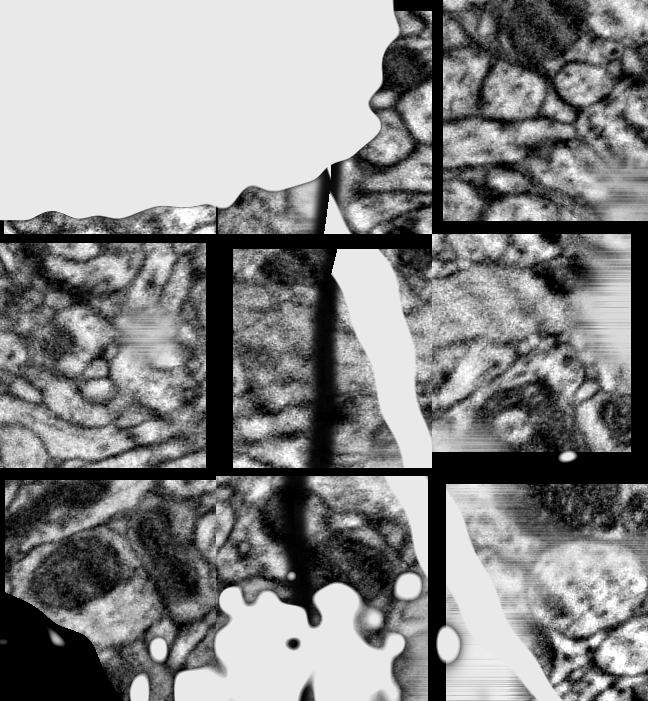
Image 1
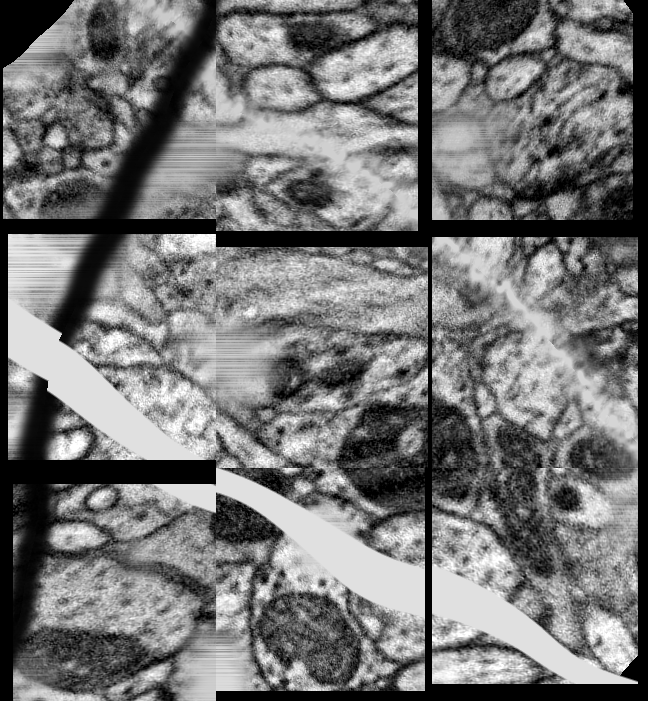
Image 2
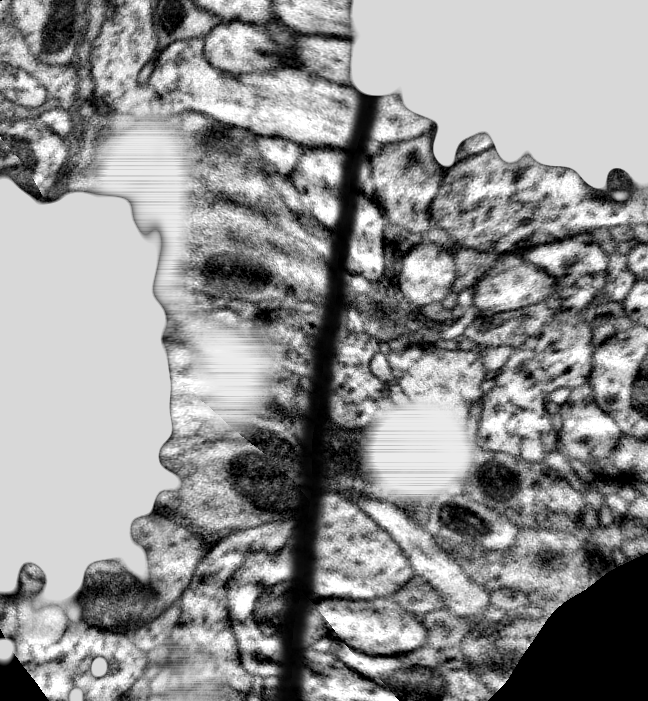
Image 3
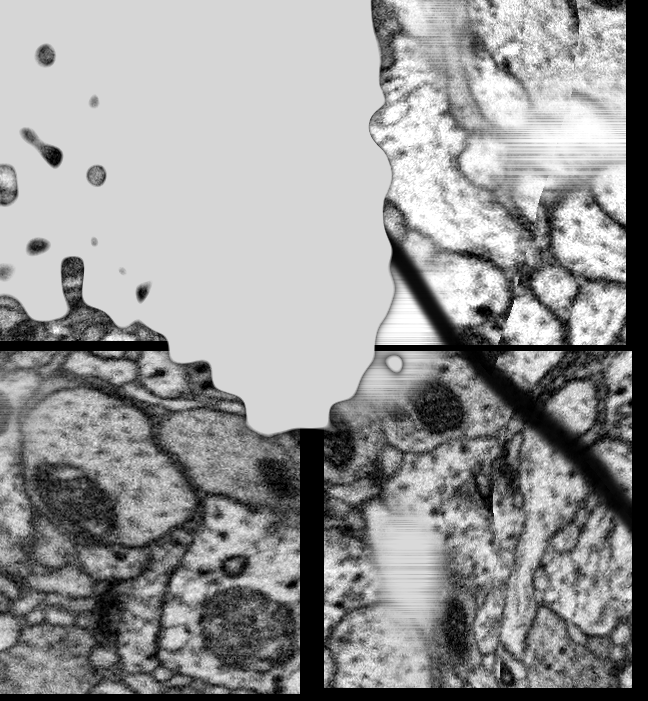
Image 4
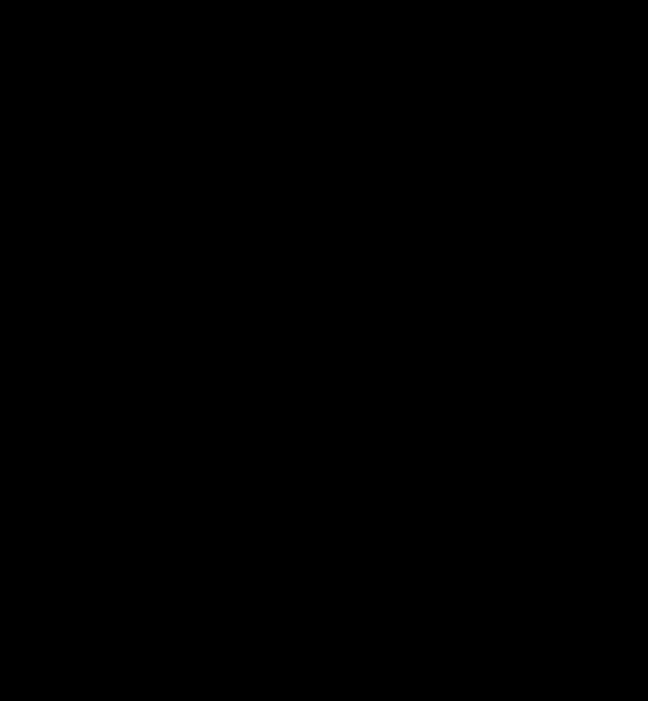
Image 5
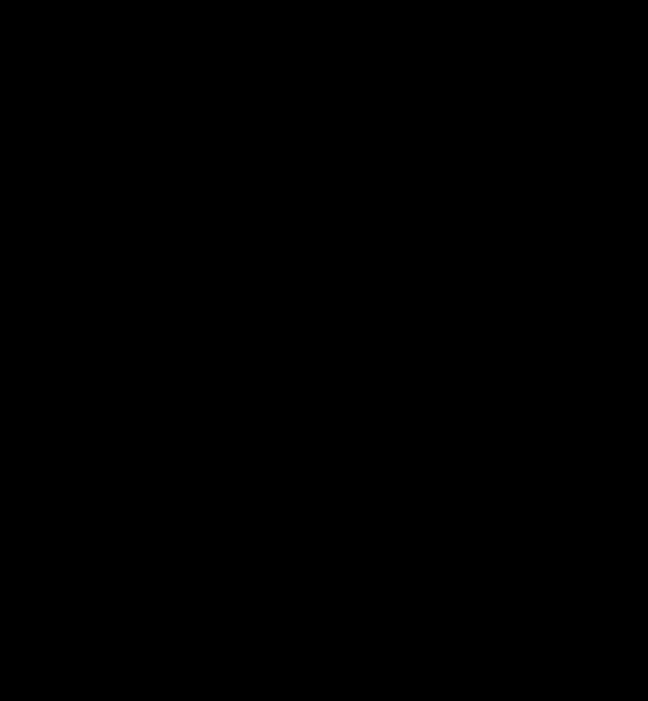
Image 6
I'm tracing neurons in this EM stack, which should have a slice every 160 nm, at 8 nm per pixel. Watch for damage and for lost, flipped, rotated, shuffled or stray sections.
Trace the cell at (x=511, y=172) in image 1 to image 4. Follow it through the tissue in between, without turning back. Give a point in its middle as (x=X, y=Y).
(x=555, y=287)

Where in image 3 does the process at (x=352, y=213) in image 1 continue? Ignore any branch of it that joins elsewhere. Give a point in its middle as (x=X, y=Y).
(x=281, y=154)

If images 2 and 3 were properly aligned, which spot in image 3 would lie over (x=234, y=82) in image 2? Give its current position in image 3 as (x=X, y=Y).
(x=310, y=63)

